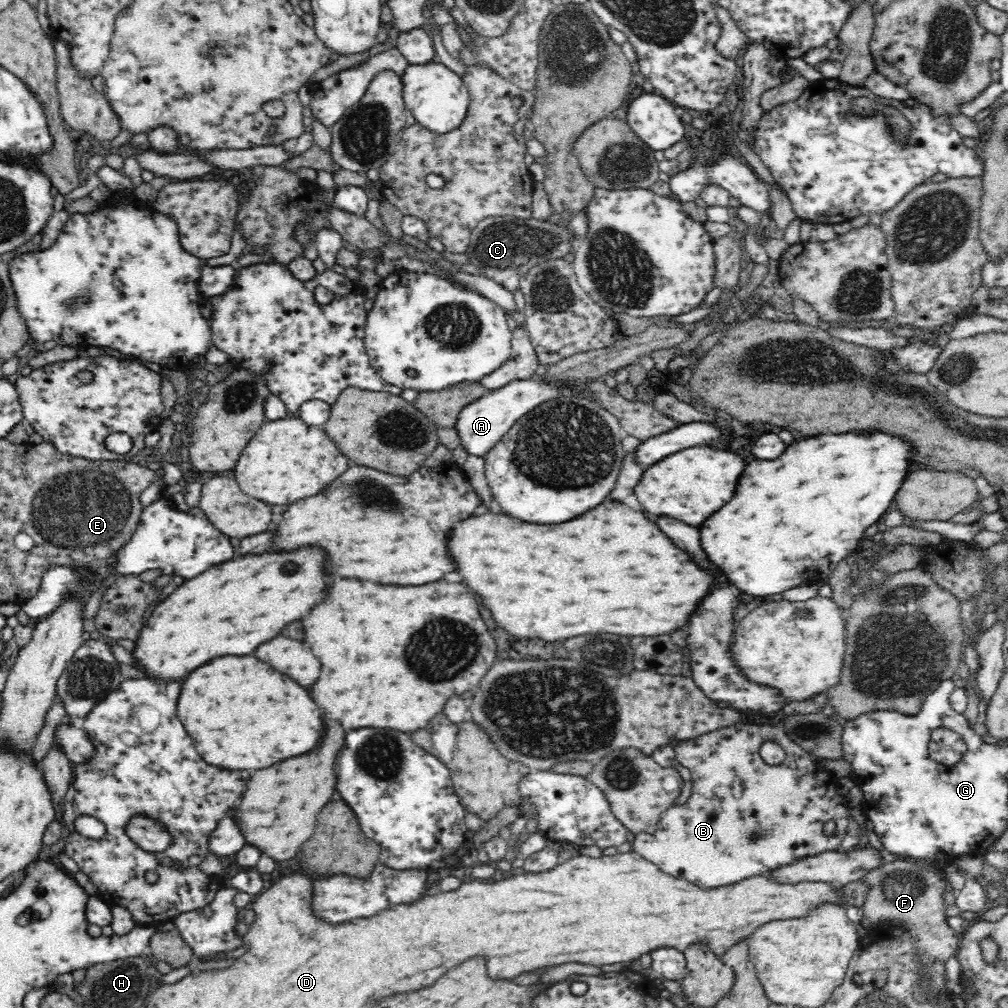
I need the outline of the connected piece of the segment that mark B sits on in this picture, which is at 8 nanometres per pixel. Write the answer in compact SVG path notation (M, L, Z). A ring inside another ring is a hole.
M740 722L736 725L722 727L717 731L707 732L702 736L682 741L673 749L676 753L675 758L682 766L685 766L690 771L692 783L691 795L688 800L686 800L685 804L672 806L662 812L654 834L637 834L635 835L633 842L633 849L646 860L655 864L660 871L672 877L684 878L687 881L692 881L692 883L700 889L713 889L733 885L741 880L762 875L768 870L774 870L774 868L778 868L778 866L790 864L790 862L800 860L800 858L804 858L804 856L816 856L816 854L820 854L821 852L838 851L838 848L840 848L842 841L844 840L846 826L848 826L849 821L848 805L841 799L834 804L834 800L832 800L830 796L826 798L826 792L828 792L828 790L826 790L827 775L823 772L820 765L815 765L814 759L812 758L813 756L810 756L806 749L796 745L796 743L786 735L781 725L742 724L742 722ZM768 741L782 745L782 748L785 750L786 758L782 761L781 765L769 765L759 753L760 747ZM830 820L834 820L835 829L831 835L826 835L824 833L824 824L826 824L826 822L830 822Z

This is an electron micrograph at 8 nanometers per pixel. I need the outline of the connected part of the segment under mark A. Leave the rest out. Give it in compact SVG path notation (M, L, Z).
M532 376L526 380L512 380L504 387L488 391L478 400L467 404L458 415L455 429L458 430L460 441L468 455L484 457L527 412L546 401L566 395L586 395L585 386L586 384L571 384L563 380L545 380L540 377L536 379Z

